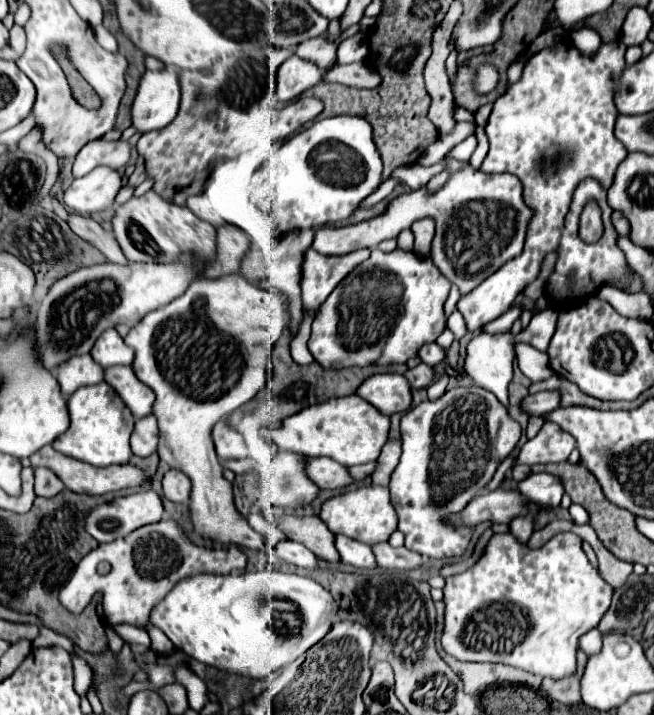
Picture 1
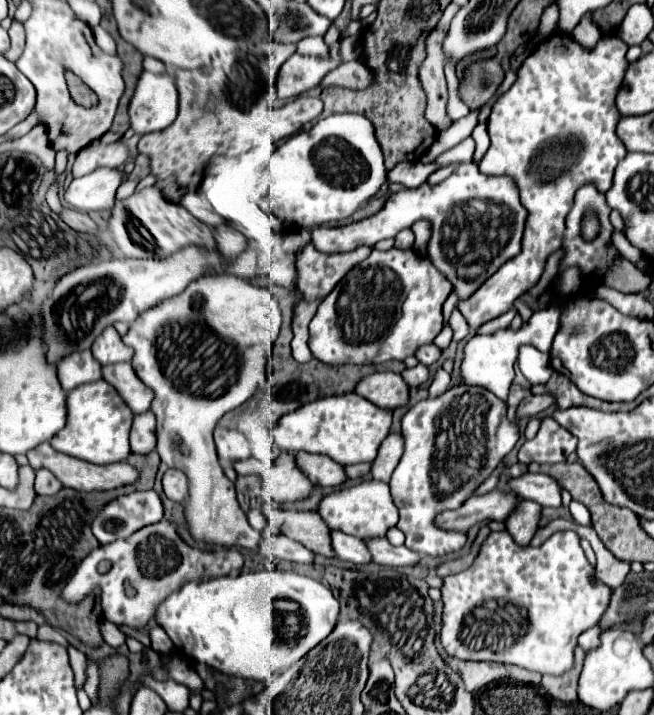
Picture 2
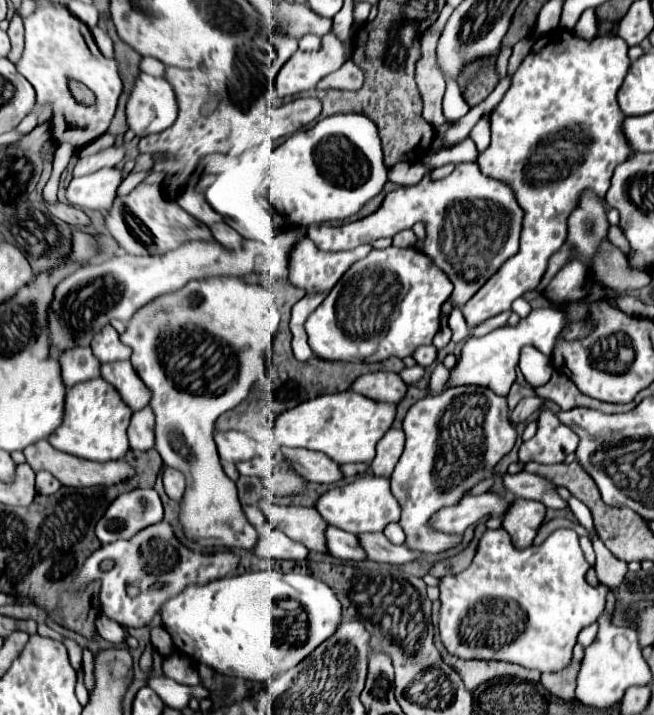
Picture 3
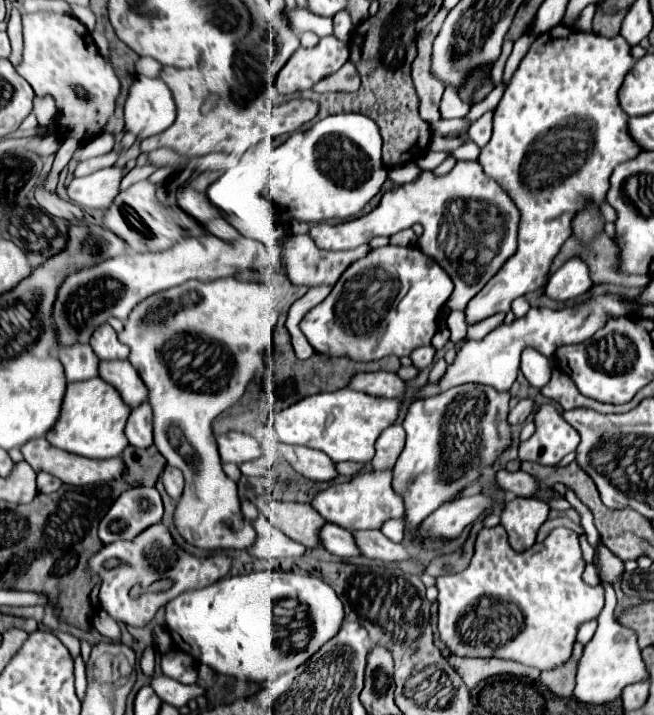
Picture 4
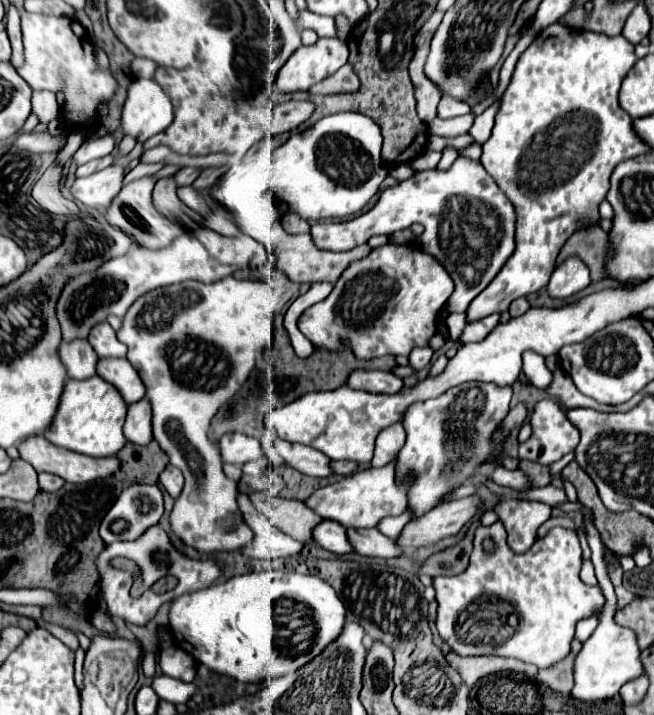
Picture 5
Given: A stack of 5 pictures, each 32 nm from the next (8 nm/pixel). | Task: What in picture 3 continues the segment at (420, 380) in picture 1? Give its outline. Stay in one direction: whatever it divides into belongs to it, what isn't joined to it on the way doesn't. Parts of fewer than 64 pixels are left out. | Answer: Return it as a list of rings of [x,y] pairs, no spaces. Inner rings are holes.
[[[412,366],[412,368],[404,368],[404,370],[400,372],[400,378],[402,378],[406,384],[416,384],[416,382],[420,382],[420,380],[424,378],[424,374],[426,374],[426,370],[424,370],[422,366]]]

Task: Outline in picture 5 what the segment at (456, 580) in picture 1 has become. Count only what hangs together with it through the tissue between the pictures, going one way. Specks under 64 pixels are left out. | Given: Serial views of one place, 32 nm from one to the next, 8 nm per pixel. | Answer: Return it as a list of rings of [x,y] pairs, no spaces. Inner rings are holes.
[[[502,522],[480,526],[474,538],[474,552],[470,566],[456,576],[436,576],[438,618],[436,628],[442,640],[460,656],[504,656],[516,658],[538,668],[550,668],[570,654],[576,624],[584,618],[596,616],[604,606],[604,594],[596,586],[586,586],[580,580],[582,550],[578,534],[568,528],[552,528],[542,540],[536,540],[526,554],[516,554],[506,544],[506,530]],[[492,538],[494,550],[484,550],[484,540]]]

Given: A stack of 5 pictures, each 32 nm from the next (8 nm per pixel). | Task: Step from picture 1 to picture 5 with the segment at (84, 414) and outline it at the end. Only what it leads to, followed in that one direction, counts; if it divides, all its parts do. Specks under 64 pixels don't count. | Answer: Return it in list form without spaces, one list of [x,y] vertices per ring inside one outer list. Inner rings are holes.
[[[100,376],[88,378],[86,382],[66,382],[66,390],[62,392],[62,402],[58,406],[58,416],[46,430],[44,438],[54,446],[92,456],[92,458],[108,458],[116,456],[122,446],[126,446],[126,438],[122,434],[124,420],[128,414],[128,406],[118,394],[118,390],[106,384]]]

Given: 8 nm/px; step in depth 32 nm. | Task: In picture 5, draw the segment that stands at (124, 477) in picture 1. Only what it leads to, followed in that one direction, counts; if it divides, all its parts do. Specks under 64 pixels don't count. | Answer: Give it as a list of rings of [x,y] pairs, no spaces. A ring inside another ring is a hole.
[[[44,436],[26,438],[18,450],[22,460],[32,464],[36,472],[56,474],[70,484],[94,482],[120,470],[118,458],[86,458],[84,454],[70,454],[70,450],[62,450],[46,442]]]

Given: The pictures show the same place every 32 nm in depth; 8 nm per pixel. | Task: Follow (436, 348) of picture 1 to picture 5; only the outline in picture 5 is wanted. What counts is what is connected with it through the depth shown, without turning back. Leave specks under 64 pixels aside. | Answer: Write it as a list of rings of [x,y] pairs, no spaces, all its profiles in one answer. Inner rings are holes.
[[[430,346],[414,348],[414,350],[410,352],[410,366],[412,366],[414,370],[422,370],[424,366],[428,366],[428,364],[430,364],[432,354],[434,354],[434,350],[432,350]]]

